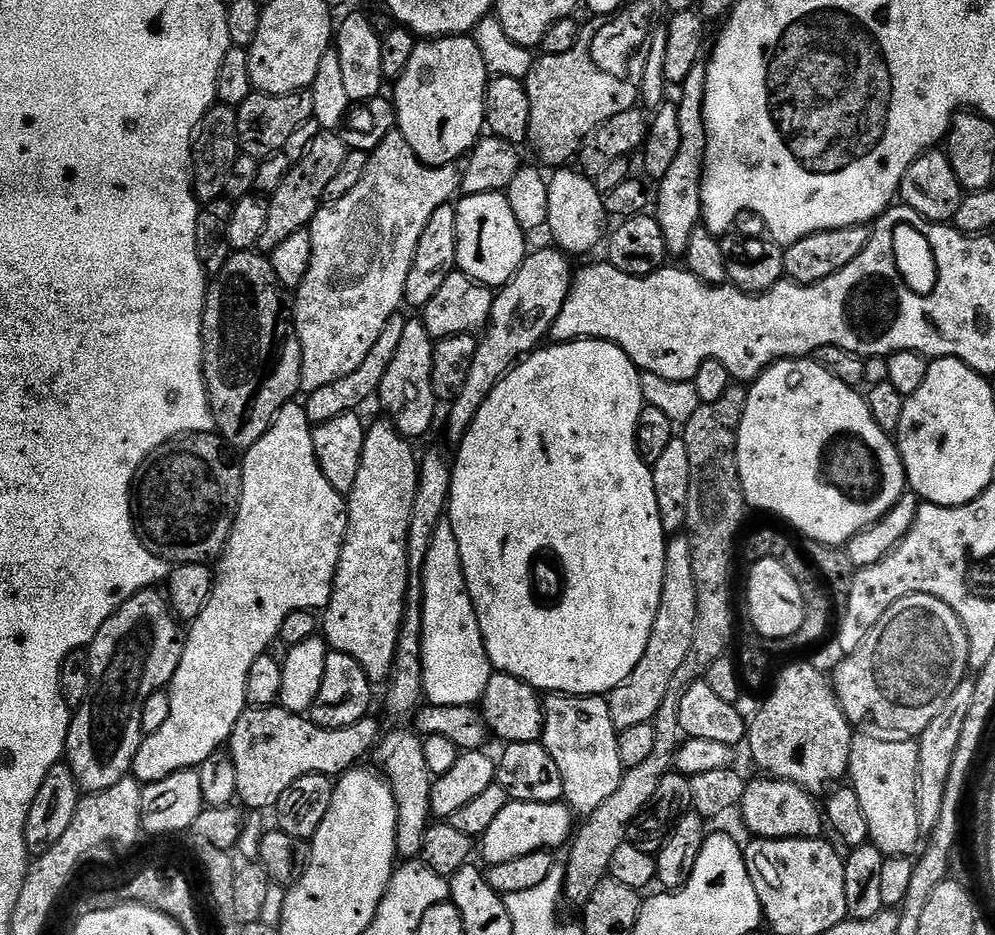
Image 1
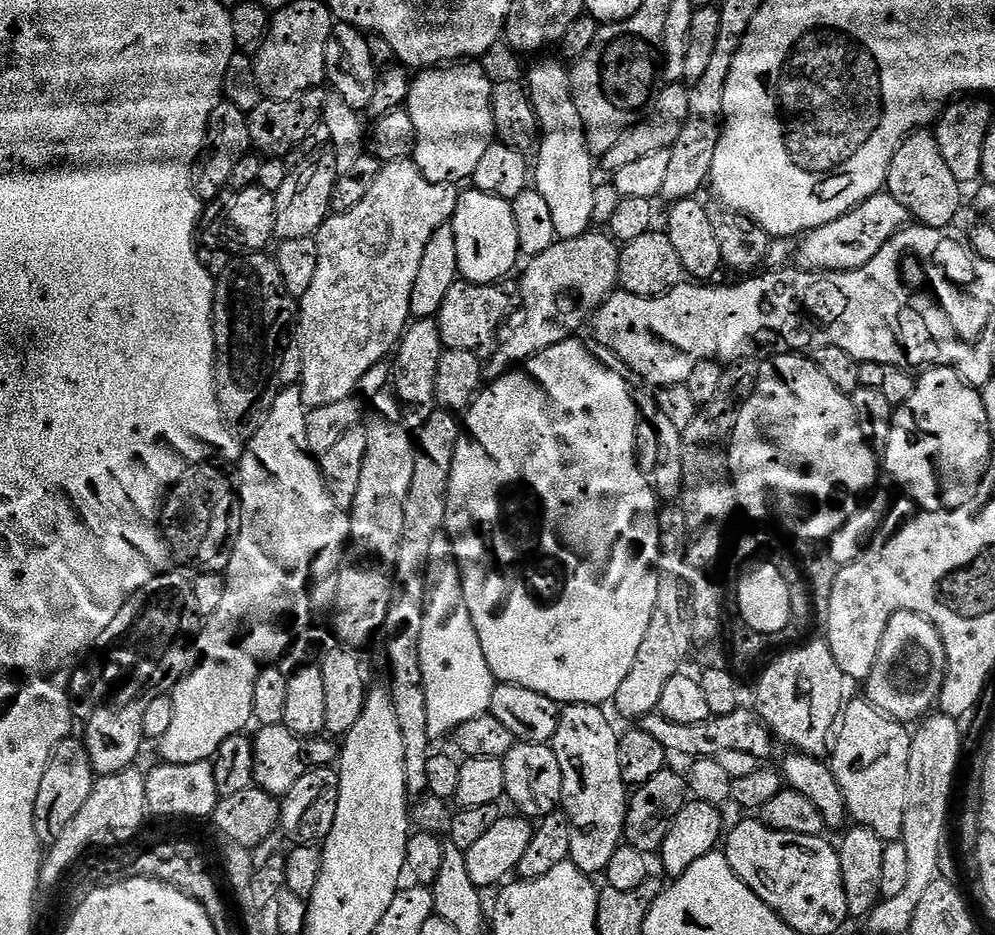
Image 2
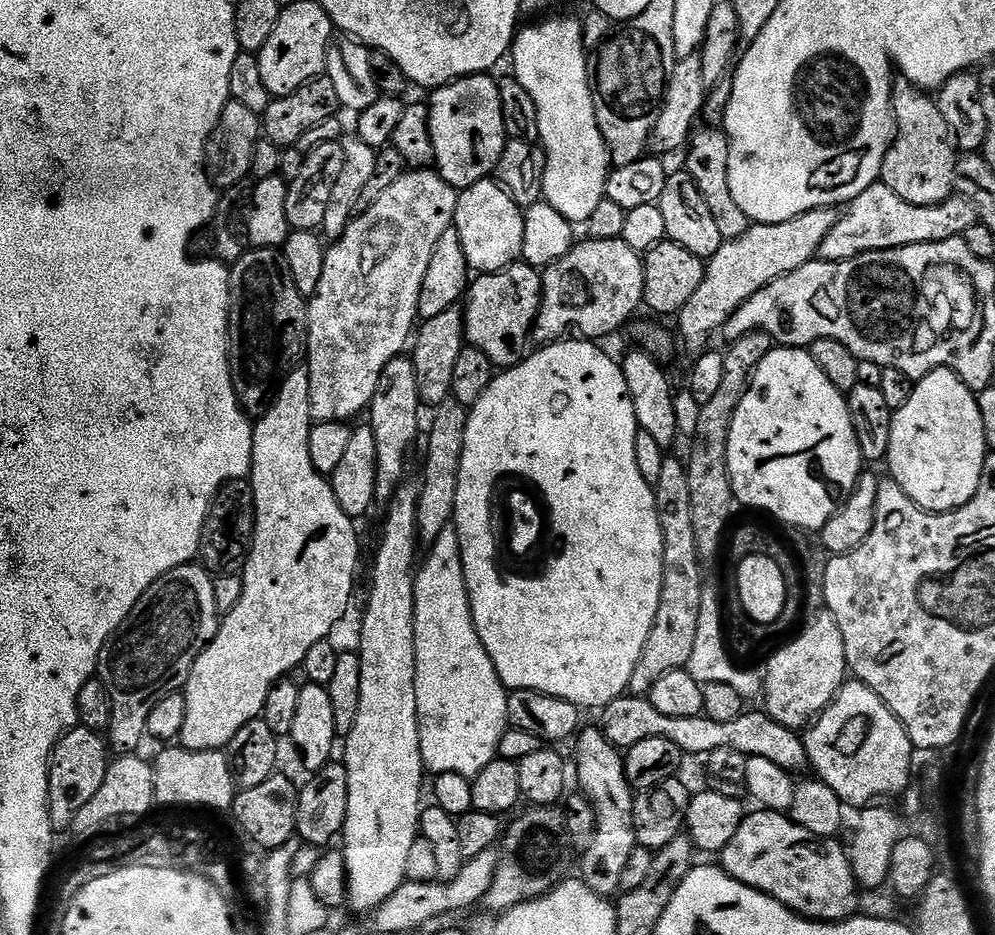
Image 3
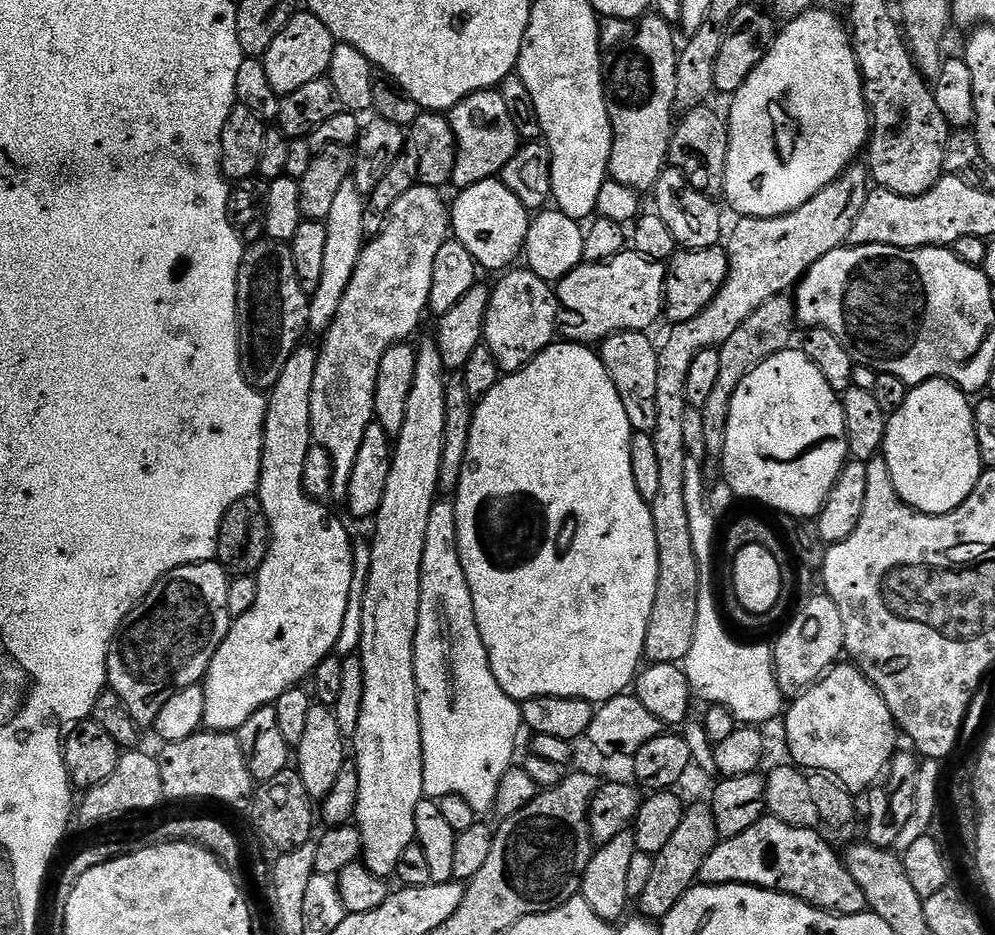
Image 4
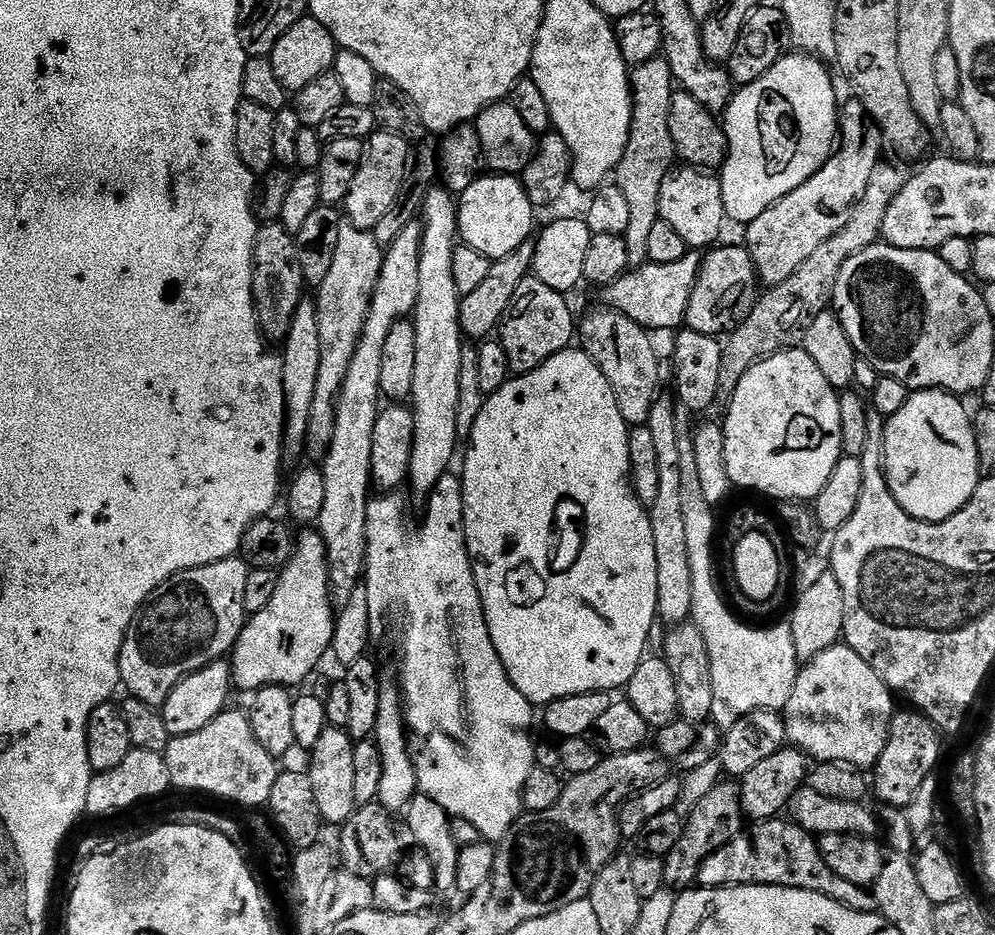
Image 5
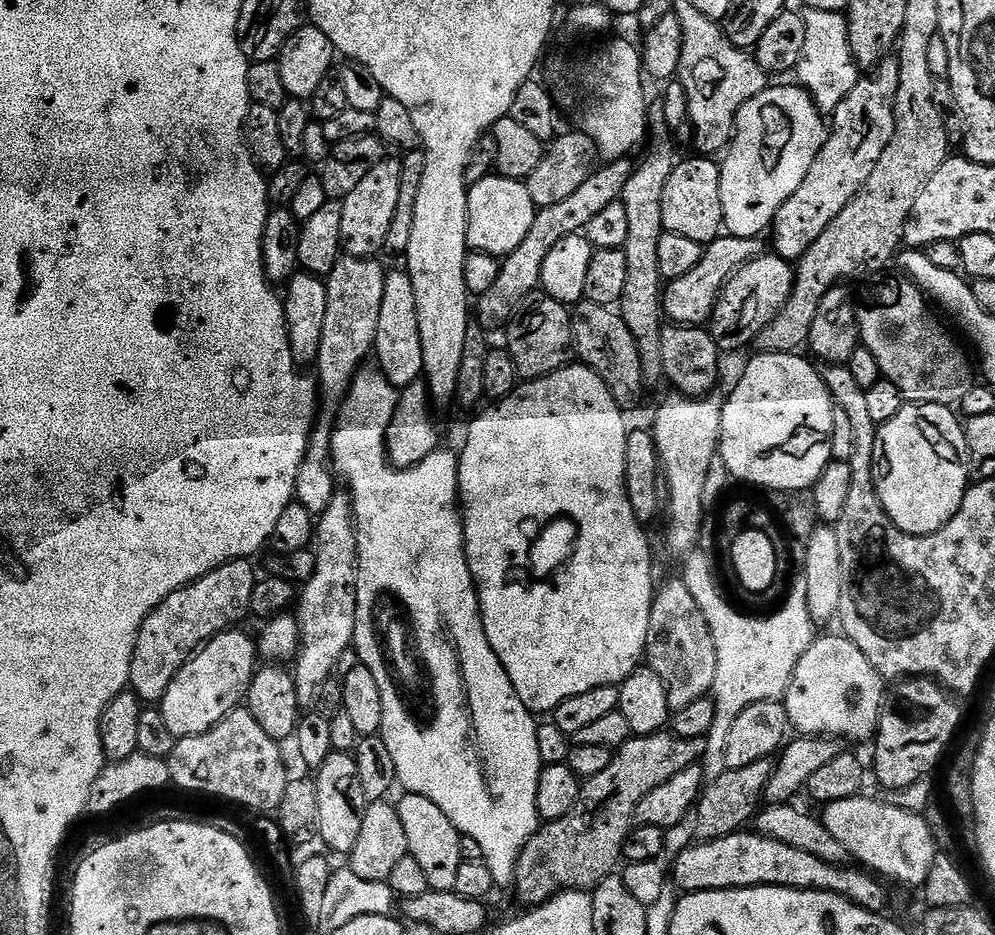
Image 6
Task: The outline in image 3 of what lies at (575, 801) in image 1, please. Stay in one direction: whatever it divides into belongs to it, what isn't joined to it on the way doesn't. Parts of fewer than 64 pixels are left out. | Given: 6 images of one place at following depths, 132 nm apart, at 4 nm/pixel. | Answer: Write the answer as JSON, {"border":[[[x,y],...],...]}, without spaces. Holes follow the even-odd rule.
{"border":[[[585,727],[574,740],[574,745],[576,744],[576,776],[574,772],[574,780],[580,783],[579,791],[592,803],[592,809],[596,815],[596,833],[590,846],[583,849],[581,856],[584,857],[580,860],[578,876],[584,881],[587,888],[594,890],[594,894],[612,898],[620,892],[622,870],[626,867],[626,861],[629,860],[632,851],[638,847],[634,834],[634,789],[628,785],[628,779],[624,773],[624,756],[621,749],[615,748],[606,739],[599,727],[587,728]]]}

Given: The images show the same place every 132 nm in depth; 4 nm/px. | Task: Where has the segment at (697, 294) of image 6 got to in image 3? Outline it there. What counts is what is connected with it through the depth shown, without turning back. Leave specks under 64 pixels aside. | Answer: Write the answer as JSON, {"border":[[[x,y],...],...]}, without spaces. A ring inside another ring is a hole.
{"border":[[[593,240],[573,243],[571,250],[558,262],[543,269],[544,293],[540,313],[532,325],[531,343],[536,346],[555,344],[569,337],[593,342],[612,336],[644,302],[644,261],[641,253],[618,240]]]}

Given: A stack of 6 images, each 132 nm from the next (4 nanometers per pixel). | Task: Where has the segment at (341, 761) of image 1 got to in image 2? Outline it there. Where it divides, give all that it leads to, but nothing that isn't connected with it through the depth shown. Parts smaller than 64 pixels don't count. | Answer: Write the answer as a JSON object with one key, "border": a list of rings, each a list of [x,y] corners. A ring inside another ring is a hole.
{"border":[[[266,724],[259,729],[261,732],[254,736],[254,784],[255,787],[266,790],[270,795],[282,798],[312,768],[332,766],[338,760],[337,745],[332,745],[331,739],[299,736],[283,724]]]}

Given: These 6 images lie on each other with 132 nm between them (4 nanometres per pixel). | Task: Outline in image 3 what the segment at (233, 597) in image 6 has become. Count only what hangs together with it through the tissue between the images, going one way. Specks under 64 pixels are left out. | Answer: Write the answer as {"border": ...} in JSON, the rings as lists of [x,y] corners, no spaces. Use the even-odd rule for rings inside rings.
{"border":[[[196,562],[183,564],[165,576],[159,576],[144,591],[142,598],[138,598],[134,610],[130,610],[122,626],[118,626],[115,634],[102,646],[96,663],[96,676],[106,686],[106,694],[110,694],[112,713],[106,736],[117,753],[132,754],[139,749],[136,747],[148,736],[150,710],[154,710],[162,698],[183,689],[184,683],[190,678],[194,662],[220,629],[222,614],[214,606],[213,579],[213,573]]]}

